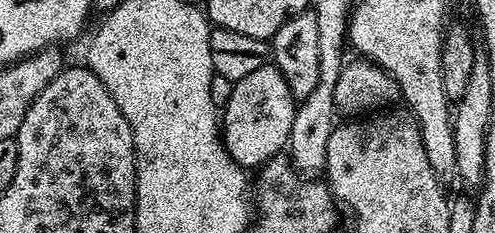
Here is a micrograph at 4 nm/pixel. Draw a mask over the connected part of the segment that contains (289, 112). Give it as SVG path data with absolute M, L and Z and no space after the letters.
M272 63L261 65L257 71L251 71L247 79L235 82L231 99L227 99L219 121L221 140L231 159L246 171L256 170L266 161L274 160L280 154L277 152L288 146L296 110L287 79Z

